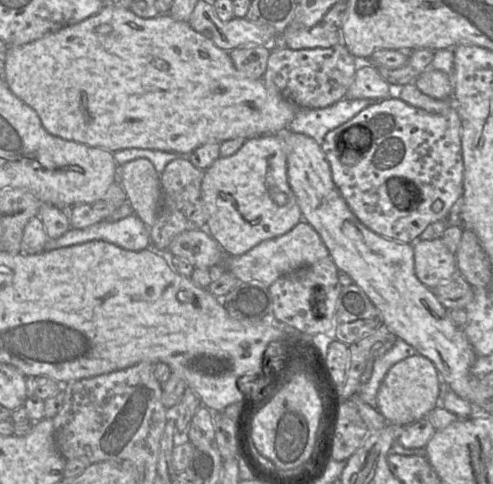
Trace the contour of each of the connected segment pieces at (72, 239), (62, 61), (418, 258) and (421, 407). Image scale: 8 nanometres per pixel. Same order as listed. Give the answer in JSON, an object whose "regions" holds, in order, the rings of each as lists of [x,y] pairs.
{"regions":[[[[133,213],[119,220],[104,220],[86,228],[70,228],[56,239],[48,237],[44,251],[91,240],[107,241],[132,251],[141,251],[151,247],[149,227]]],[[[103,6],[98,13],[79,23],[63,27],[22,46],[8,47],[4,61],[5,83],[8,88],[38,114],[48,133],[64,140],[106,149],[112,153],[123,149],[141,148],[191,154],[196,148],[207,143],[275,134],[289,126],[298,110],[278,93],[269,93],[262,79],[253,80],[242,76],[234,67],[227,51],[220,49],[212,40],[195,31],[188,22],[176,20],[169,13],[158,14],[153,18],[142,18],[128,8]]],[[[440,239],[417,240],[413,250],[416,277],[430,290],[434,290],[458,271],[456,256]]],[[[419,353],[393,365],[377,393],[377,408],[389,424],[398,428],[425,419],[438,406],[440,375],[433,363]]]]}

